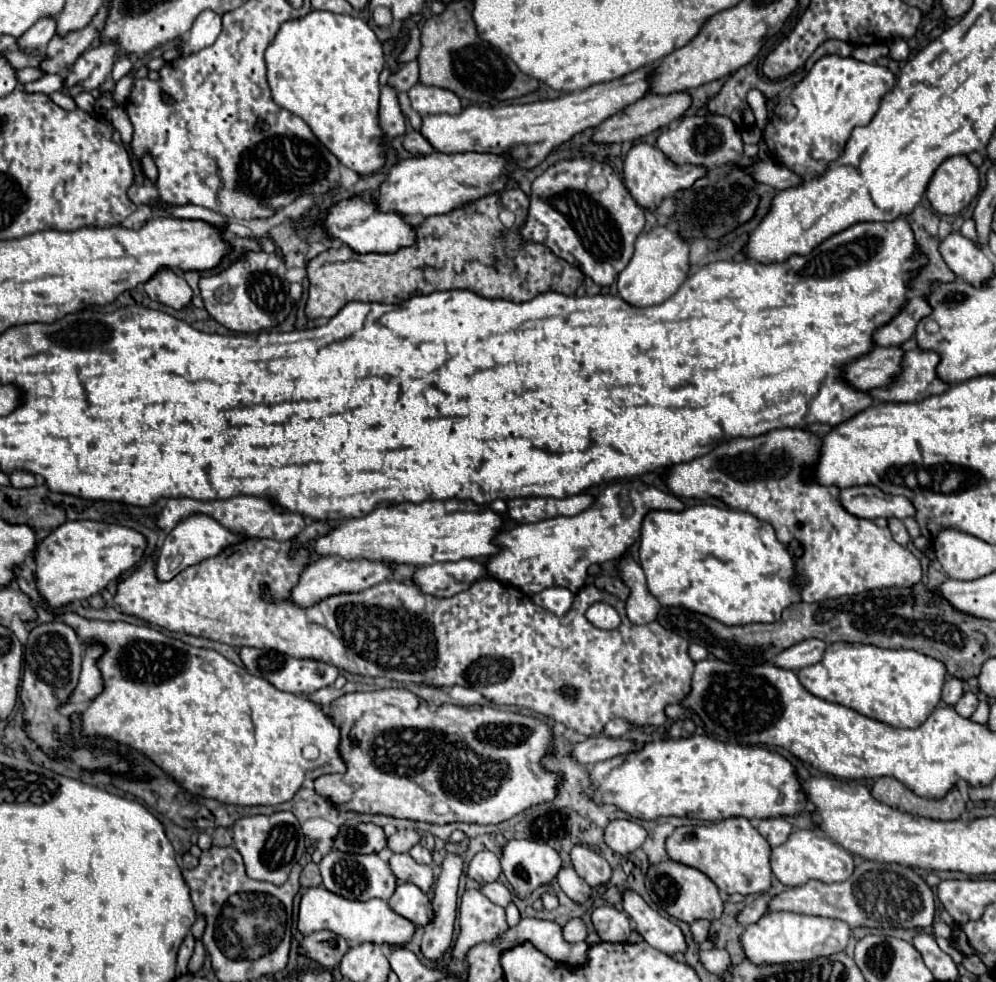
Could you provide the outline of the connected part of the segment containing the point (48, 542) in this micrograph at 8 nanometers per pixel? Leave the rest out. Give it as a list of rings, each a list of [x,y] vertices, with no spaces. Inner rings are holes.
[[[67,521],[39,541],[35,549],[37,587],[49,607],[89,599],[133,569],[145,555],[147,539],[129,527],[101,521]]]

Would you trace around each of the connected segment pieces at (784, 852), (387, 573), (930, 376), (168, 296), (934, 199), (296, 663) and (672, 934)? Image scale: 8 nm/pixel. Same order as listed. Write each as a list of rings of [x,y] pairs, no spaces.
[[[811,829],[793,831],[791,837],[783,845],[779,845],[771,851],[773,875],[787,887],[803,885],[809,879],[817,879],[817,881],[823,881],[823,883],[845,881],[845,879],[851,877],[853,867],[855,867],[855,861],[853,861],[853,855],[849,851],[845,851],[841,845],[833,845],[831,841],[819,837]]]
[[[321,557],[313,561],[303,573],[297,583],[297,587],[291,591],[291,599],[301,605],[309,607],[329,595],[337,593],[353,593],[353,591],[363,591],[367,587],[373,587],[381,581],[387,581],[393,577],[393,565],[383,565],[383,561],[347,561],[343,557]]]
[[[907,351],[903,359],[903,373],[885,389],[869,391],[879,401],[923,401],[929,395],[939,395],[951,385],[937,375],[941,357],[935,351]]]
[[[163,269],[155,273],[153,279],[145,283],[145,291],[153,301],[159,301],[177,311],[191,307],[193,291],[183,279],[183,273],[175,273],[173,269]]]
[[[955,155],[935,171],[927,187],[927,199],[937,213],[955,215],[977,197],[979,185],[979,169],[967,155]]]
[[[241,647],[239,657],[245,665],[245,669],[251,675],[263,677],[267,679],[273,687],[277,687],[279,691],[287,691],[287,693],[299,693],[299,695],[309,695],[317,689],[323,689],[327,685],[333,685],[333,681],[339,675],[339,669],[323,663],[323,661],[311,661],[311,659],[295,659],[289,655],[283,655],[279,651],[271,651],[271,649],[255,649],[255,647]]]
[[[623,891],[623,911],[635,923],[635,931],[655,949],[673,955],[685,951],[685,937],[681,929],[669,919],[653,911],[639,893]]]

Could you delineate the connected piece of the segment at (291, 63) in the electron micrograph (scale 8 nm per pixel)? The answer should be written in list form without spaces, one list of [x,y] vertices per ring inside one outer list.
[[[311,11],[303,19],[287,21],[287,23],[281,25],[275,41],[265,51],[265,61],[267,61],[267,79],[269,79],[269,87],[271,87],[271,95],[273,95],[275,103],[285,107],[287,111],[299,115],[311,127],[311,131],[317,135],[317,139],[341,161],[341,165],[353,169],[359,175],[375,173],[375,171],[379,171],[385,165],[387,145],[383,145],[383,141],[379,141],[379,95],[381,95],[379,75],[385,69],[385,53],[383,53],[383,43],[375,37],[375,31],[367,25],[367,21],[363,21],[357,15],[337,15],[337,13],[331,13],[331,11]]]

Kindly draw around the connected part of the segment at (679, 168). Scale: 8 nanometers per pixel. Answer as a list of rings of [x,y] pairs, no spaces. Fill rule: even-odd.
[[[645,143],[635,145],[627,153],[627,159],[623,163],[623,179],[625,179],[627,191],[631,193],[631,197],[635,199],[635,203],[639,207],[649,209],[649,211],[655,211],[663,199],[675,197],[679,191],[689,189],[697,179],[705,177],[707,173],[709,171],[705,167],[699,167],[699,165],[675,165],[657,147],[651,147]]]

